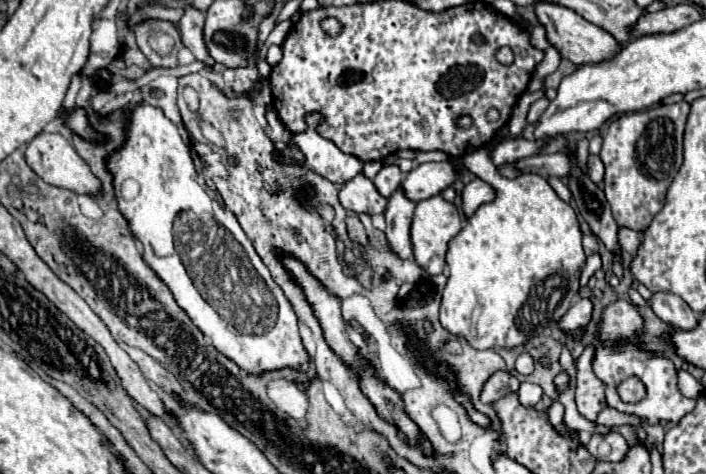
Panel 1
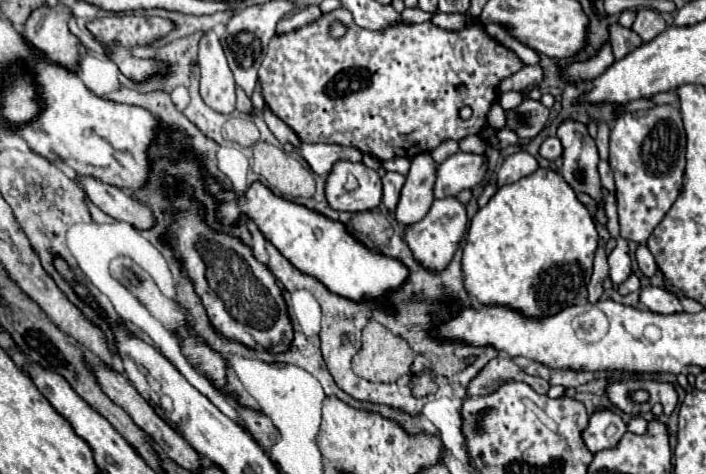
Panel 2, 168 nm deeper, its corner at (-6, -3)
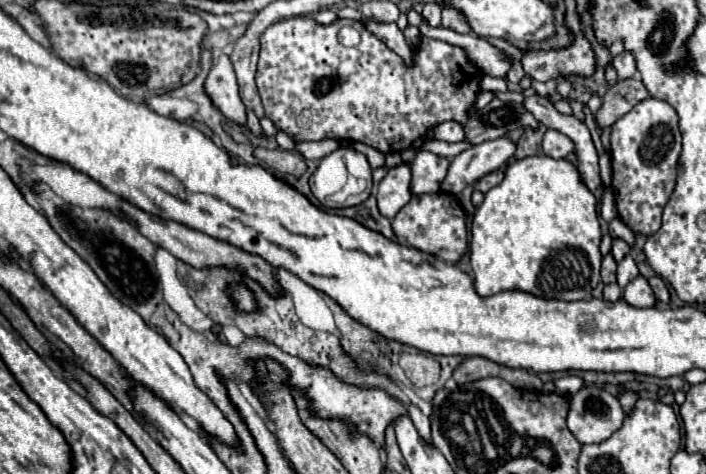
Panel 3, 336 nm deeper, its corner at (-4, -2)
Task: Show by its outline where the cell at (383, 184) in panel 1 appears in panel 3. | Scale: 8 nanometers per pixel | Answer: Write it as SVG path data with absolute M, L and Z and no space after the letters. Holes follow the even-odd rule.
M401 163L391 167L377 187L377 207L387 219L393 219L401 207L409 203L411 193L411 165Z

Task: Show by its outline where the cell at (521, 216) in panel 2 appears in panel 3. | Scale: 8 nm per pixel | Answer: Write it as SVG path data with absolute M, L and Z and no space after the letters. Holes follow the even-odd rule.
M535 155L535 157L525 157L519 159L511 165L505 167L505 177L499 185L489 189L485 193L485 201L473 215L473 227L471 227L471 269L473 269L473 279L479 295L495 295L497 291L509 291L509 289L519 289L533 293L543 299L565 299L565 301L579 301L591 297L593 289L599 285L599 269L601 269L601 253L599 253L599 243L601 243L601 227L597 219L597 199L595 195L587 189L587 185L581 179L579 169L567 161L567 159L551 159L547 155Z

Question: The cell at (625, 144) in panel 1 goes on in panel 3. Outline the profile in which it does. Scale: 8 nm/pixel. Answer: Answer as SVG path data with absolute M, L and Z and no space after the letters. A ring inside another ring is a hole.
M647 97L611 127L613 195L619 217L637 233L653 235L661 227L661 213L675 189L681 133L675 109L661 99Z

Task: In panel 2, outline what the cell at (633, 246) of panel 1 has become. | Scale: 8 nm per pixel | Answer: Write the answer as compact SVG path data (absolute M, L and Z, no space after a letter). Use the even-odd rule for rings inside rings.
M639 244L637 246L637 252L635 252L635 258L637 258L637 264L639 264L639 270L645 274L645 276L653 276L655 270L657 270L657 264L649 252L649 248L645 244Z

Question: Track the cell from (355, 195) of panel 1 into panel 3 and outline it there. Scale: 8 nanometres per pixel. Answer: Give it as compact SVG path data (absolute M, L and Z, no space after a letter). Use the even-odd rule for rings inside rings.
M339 147L333 153L325 155L319 161L319 167L309 177L309 187L313 195L323 203L327 195L333 195L345 185L345 169L347 163L351 163L351 175L363 177L367 181L367 189L371 189L371 167L365 159L365 155L357 153L351 147Z

